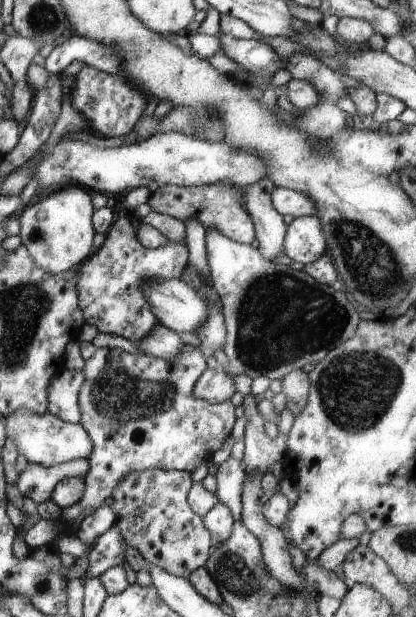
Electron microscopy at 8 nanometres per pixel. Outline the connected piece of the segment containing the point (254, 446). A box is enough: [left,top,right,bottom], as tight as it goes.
[242,393,287,475]

